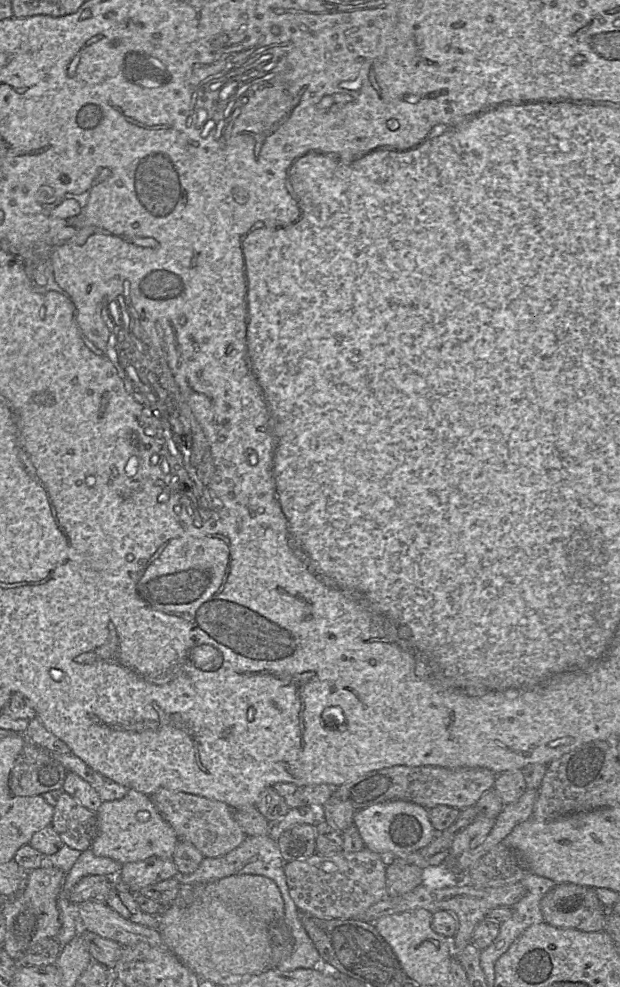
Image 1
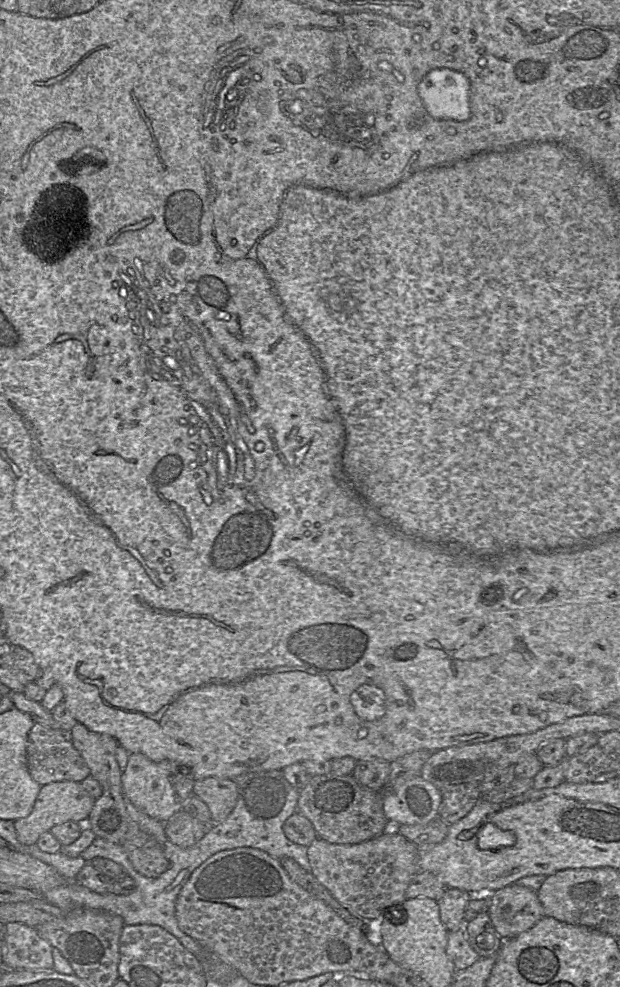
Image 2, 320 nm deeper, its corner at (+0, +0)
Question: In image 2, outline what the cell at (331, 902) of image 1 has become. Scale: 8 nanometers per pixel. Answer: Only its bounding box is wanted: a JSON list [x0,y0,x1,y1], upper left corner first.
[307,833,419,921]

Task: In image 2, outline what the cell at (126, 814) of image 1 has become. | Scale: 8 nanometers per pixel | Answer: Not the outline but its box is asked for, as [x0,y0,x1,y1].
[121,753,196,822]

